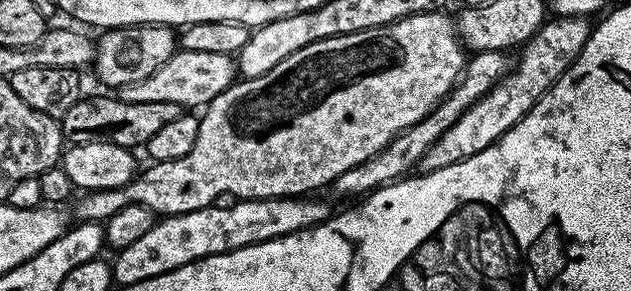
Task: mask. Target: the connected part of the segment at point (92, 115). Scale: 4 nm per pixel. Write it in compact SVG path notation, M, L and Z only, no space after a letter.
M83 95L73 103L73 107L69 107L69 111L61 119L61 124L63 136L68 142L97 143L98 141L108 141L134 150L135 145L146 146L147 141L153 139L153 135L157 135L157 131L161 131L161 127L165 127L165 123L173 123L173 119L177 119L184 112L177 103L129 103L121 100L117 95L111 95L111 97L87 97L87 95Z

